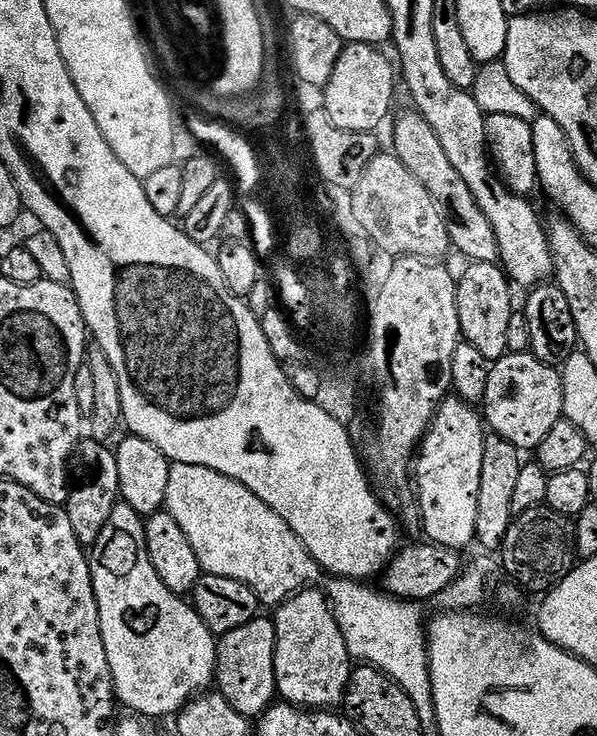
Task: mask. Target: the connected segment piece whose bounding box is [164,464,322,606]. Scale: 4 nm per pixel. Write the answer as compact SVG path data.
M172 464L168 470L164 503L174 522L182 526L182 534L186 534L201 569L210 576L238 581L256 596L261 605L279 606L293 599L308 585L319 585L316 583L322 577L322 569L304 549L304 543L290 531L283 518L271 512L259 498L247 492L238 482L202 466Z

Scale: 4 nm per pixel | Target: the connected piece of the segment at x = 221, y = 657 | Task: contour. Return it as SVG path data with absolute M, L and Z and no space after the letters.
M253 618L249 624L223 633L218 644L218 688L239 716L263 717L277 699L276 625L271 619Z

